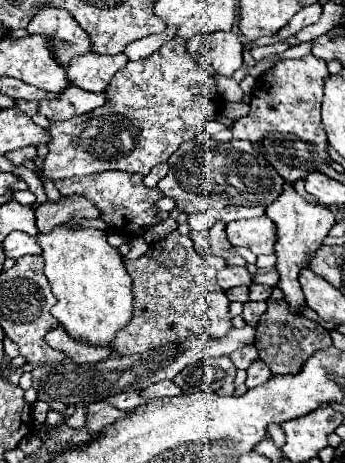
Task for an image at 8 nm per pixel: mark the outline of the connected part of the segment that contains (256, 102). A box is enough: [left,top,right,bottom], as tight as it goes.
[233,55,329,183]

